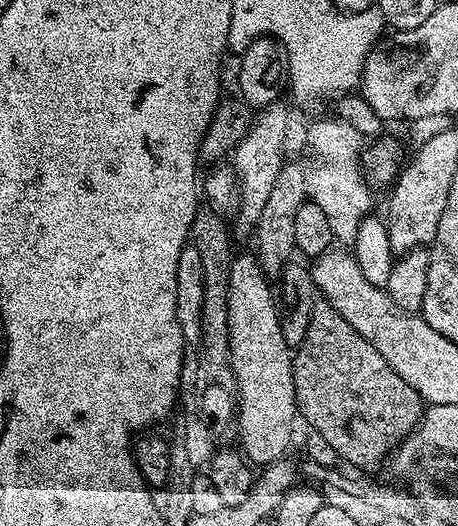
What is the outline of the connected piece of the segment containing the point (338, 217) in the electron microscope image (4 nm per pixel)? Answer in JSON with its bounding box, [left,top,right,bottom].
[304,117,372,245]

